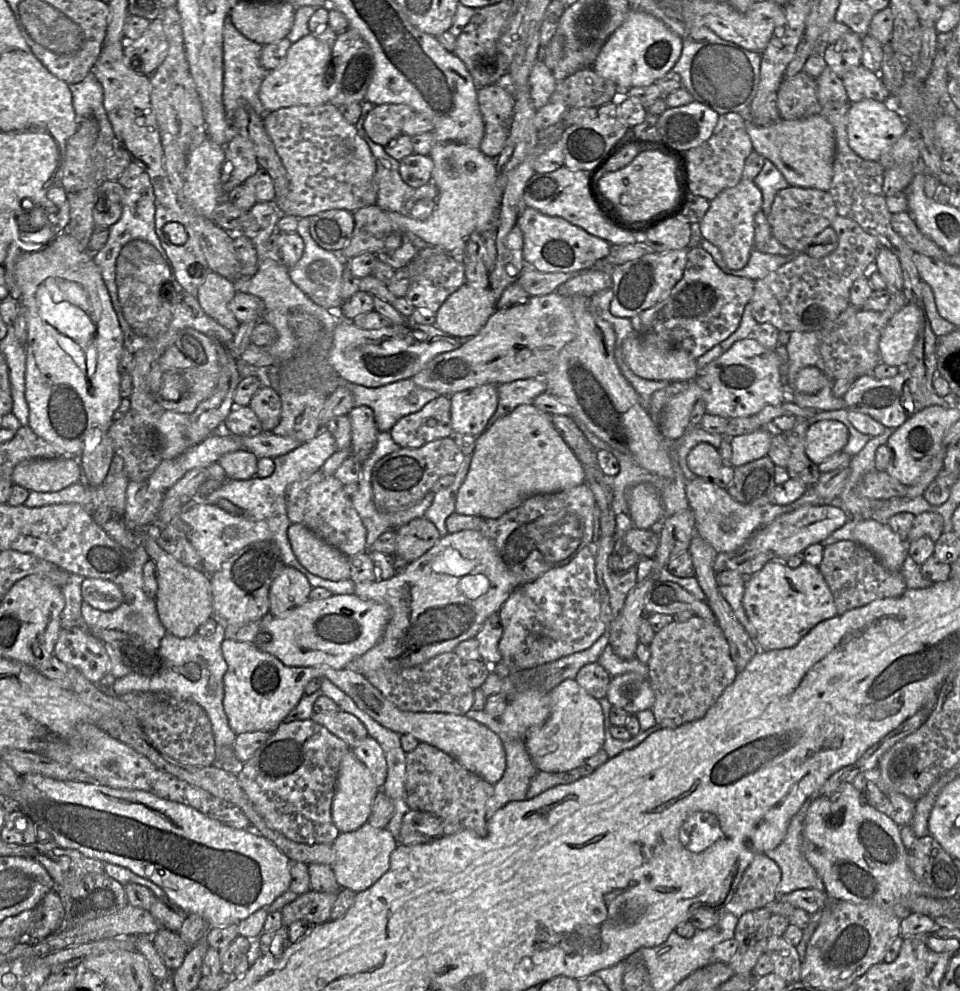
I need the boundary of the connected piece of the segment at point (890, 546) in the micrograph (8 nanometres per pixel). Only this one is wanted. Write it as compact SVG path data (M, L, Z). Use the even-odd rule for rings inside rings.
M861 520L853 532L853 541L870 549L890 571L900 571L908 555L908 541L897 535L888 524Z

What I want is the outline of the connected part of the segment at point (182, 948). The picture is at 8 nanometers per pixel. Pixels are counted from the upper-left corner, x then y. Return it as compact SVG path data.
M161 928L152 936L152 942L165 966L172 972L177 970L190 949L178 933Z

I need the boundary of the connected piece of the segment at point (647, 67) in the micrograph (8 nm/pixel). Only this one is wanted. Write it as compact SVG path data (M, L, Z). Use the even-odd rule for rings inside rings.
M631 9L624 23L601 48L592 69L619 88L646 87L672 70L681 55L682 45L681 38L661 20Z

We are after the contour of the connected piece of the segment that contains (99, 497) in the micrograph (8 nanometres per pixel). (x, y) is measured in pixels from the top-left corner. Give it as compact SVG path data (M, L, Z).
M113 456L107 476L101 485L91 486L80 481L56 492L29 491L24 506L42 507L76 503L83 506L91 516L97 508L108 506L113 511L113 517L122 518L128 483L123 459Z

